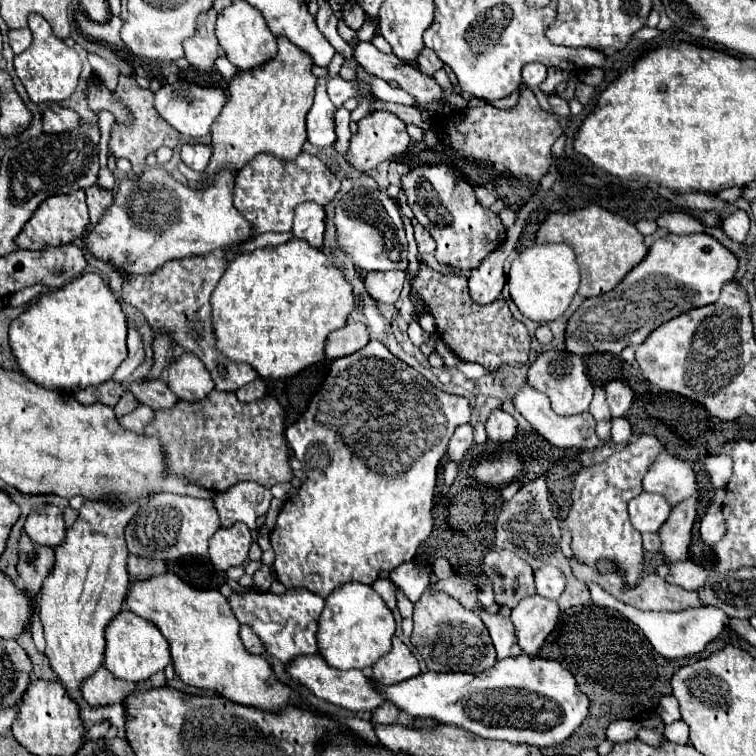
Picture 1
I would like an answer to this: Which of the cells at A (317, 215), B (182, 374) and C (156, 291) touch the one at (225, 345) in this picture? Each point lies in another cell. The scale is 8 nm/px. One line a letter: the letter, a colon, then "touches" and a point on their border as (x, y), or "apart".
A: touches (307, 242)
B: apart
C: touches (213, 331)

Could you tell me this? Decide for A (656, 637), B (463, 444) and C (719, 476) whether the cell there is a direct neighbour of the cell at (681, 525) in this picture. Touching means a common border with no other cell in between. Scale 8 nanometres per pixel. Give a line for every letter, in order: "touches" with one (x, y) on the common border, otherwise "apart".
A: apart
B: apart
C: apart

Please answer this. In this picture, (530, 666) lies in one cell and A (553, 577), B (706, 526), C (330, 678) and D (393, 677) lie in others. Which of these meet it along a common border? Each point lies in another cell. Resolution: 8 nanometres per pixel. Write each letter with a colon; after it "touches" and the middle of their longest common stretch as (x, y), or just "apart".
A: apart
B: apart
C: touches (377, 691)
D: touches (394, 683)

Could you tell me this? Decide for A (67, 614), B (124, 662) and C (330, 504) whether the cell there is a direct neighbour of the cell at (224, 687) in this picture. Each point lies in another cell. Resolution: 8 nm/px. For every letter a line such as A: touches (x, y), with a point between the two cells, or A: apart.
A: touches (126, 592)
B: touches (156, 627)
C: apart

